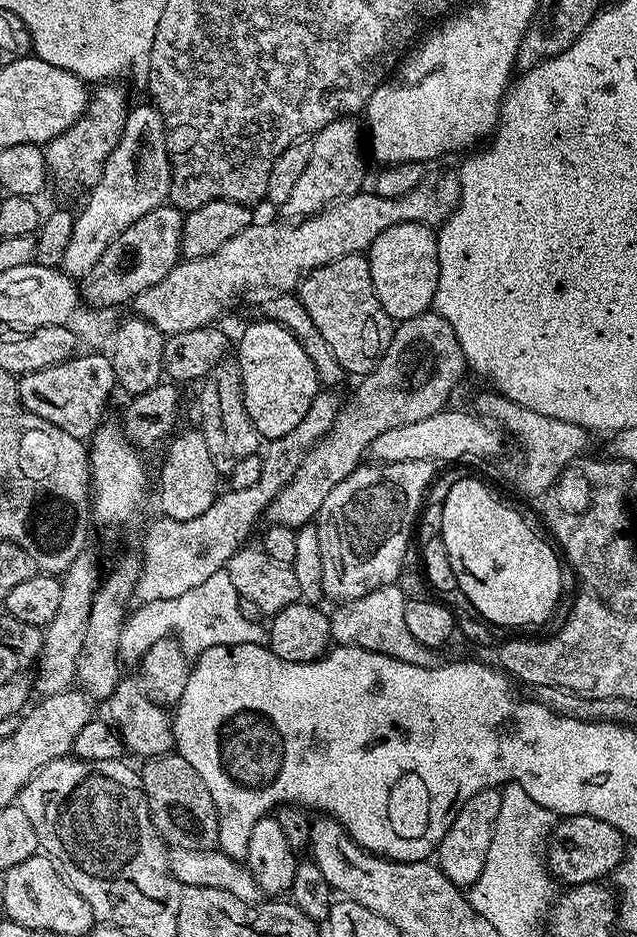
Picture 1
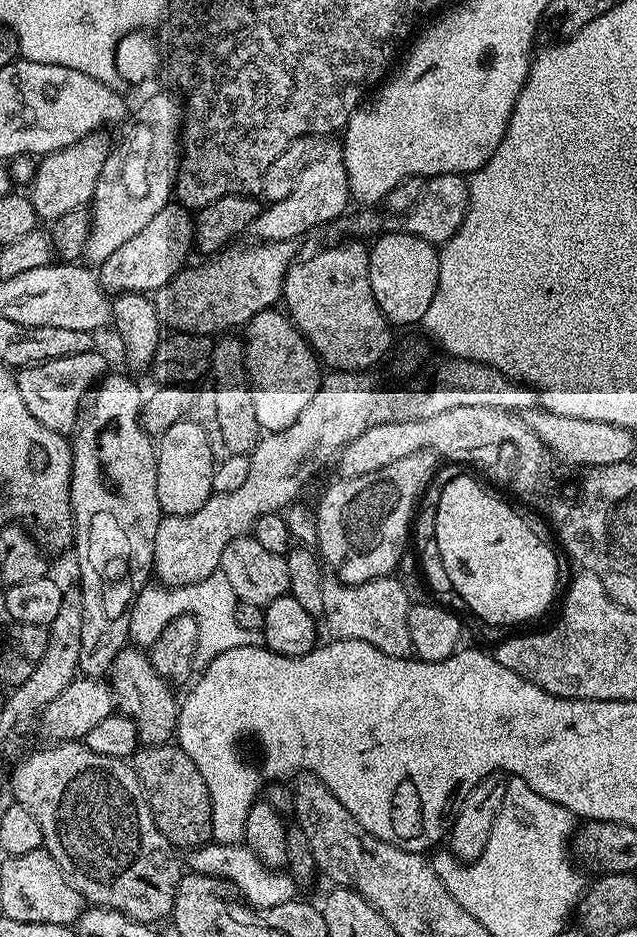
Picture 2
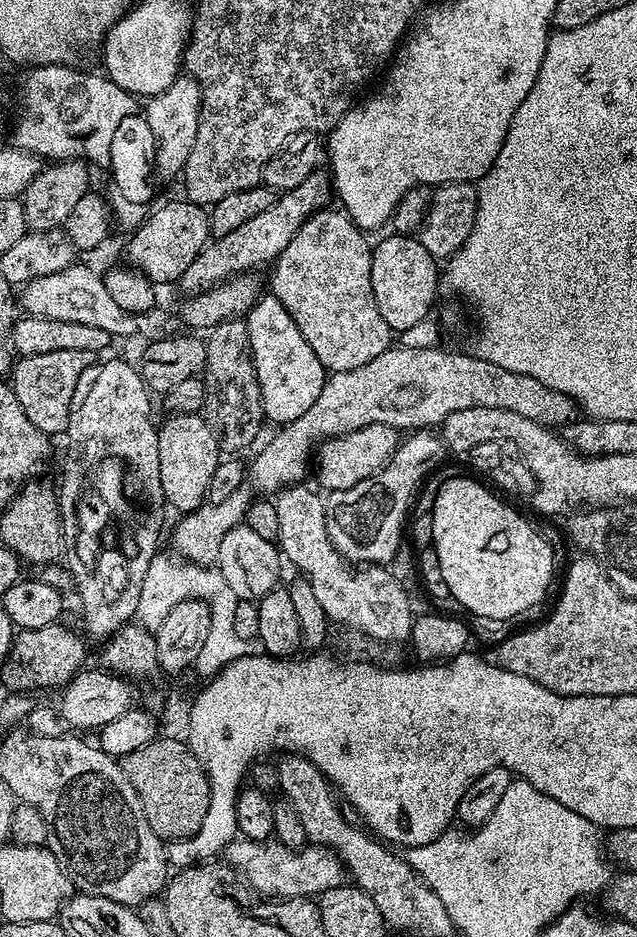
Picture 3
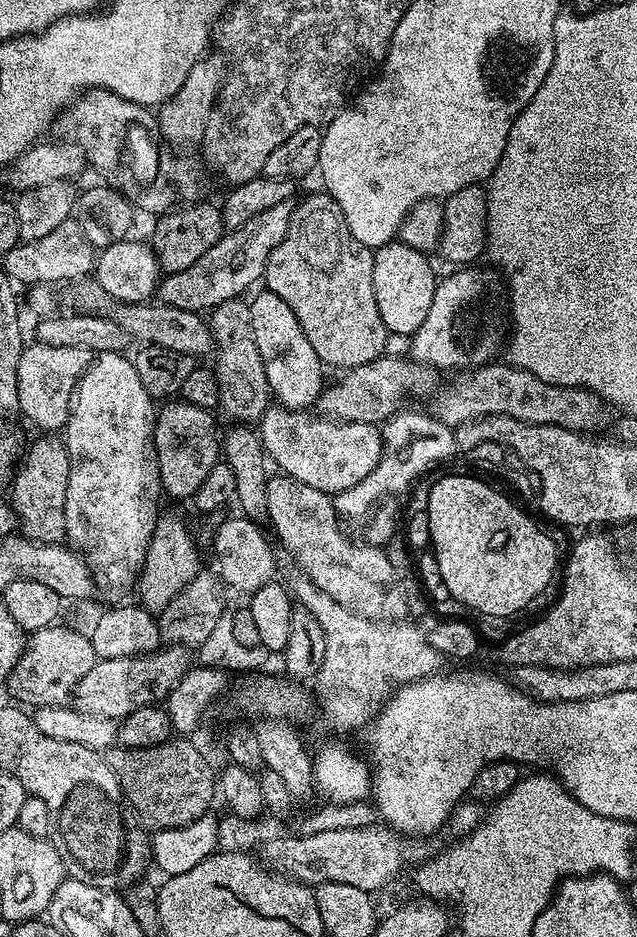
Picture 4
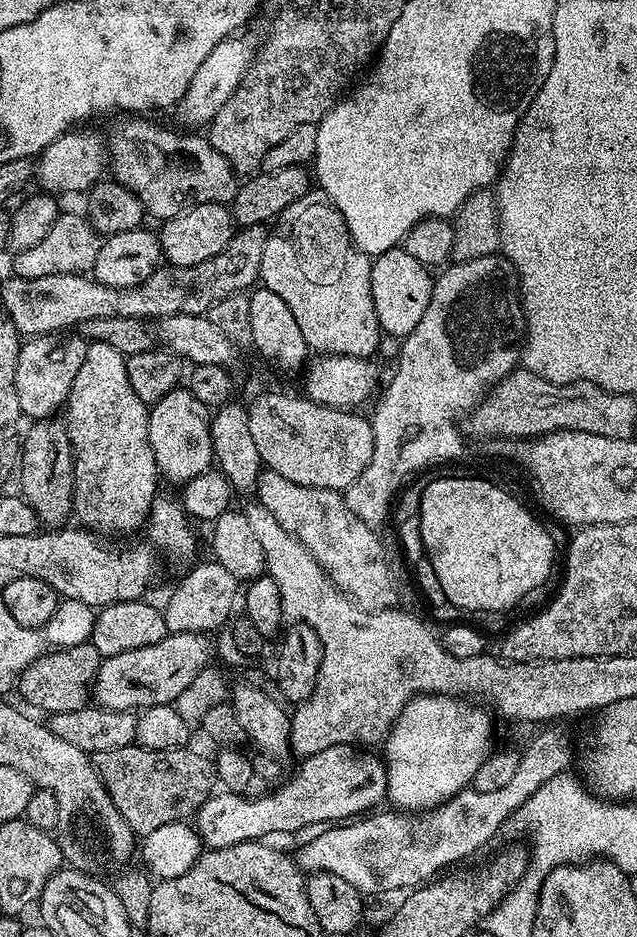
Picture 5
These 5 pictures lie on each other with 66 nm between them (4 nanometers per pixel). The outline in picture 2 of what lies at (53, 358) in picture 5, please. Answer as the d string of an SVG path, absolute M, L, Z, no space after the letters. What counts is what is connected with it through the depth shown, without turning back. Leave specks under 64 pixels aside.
M99 350L70 354L70 358L43 360L40 364L29 364L28 367L19 369L16 372L16 388L22 393L26 410L30 410L30 414L34 414L42 426L50 426L50 430L55 432L72 434L82 416L80 403L83 402L84 395L86 400L97 381L109 371L107 368L108 360Z

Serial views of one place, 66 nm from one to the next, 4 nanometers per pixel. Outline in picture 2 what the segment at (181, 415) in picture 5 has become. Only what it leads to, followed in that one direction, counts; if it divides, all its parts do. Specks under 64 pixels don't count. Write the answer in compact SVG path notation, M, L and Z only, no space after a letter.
M185 418L174 422L170 430L166 430L158 437L156 448L156 473L158 474L158 502L164 516L189 516L194 510L202 510L206 502L214 495L214 470L218 461L210 450L210 438L206 434L203 423L196 418Z

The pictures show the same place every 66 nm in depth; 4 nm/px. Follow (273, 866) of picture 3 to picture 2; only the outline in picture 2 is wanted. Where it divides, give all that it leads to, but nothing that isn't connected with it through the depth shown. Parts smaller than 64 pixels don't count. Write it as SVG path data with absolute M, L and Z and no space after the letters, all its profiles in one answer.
M209 842L187 853L187 867L198 874L227 880L236 889L240 899L252 908L270 910L297 899L298 884L287 871L267 868L243 843L217 844Z

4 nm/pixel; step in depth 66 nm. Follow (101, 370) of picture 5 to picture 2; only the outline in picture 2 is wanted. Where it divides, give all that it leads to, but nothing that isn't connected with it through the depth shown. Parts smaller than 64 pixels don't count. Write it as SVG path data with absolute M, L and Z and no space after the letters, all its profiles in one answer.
M105 375L99 381L91 397L92 409L89 412L87 409L86 419L77 427L70 440L70 498L72 512L76 515L74 553L76 564L80 567L78 595L82 606L82 646L78 668L83 675L93 678L107 677L111 673L114 658L118 658L120 651L129 643L130 614L134 610L134 602L138 594L149 587L154 576L154 538L158 535L162 519L156 489L156 448L153 437L148 435L142 423L142 392L136 389L130 377L112 375Z

